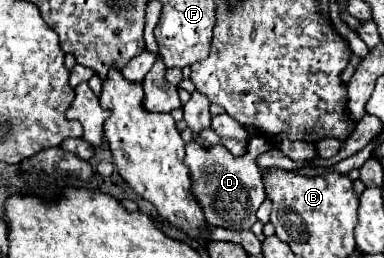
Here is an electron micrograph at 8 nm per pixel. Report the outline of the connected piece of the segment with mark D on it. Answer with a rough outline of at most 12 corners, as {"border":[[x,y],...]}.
{"border":[[186,143],[210,225],[244,231],[266,199],[250,151]]}

